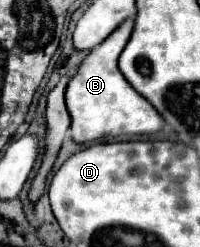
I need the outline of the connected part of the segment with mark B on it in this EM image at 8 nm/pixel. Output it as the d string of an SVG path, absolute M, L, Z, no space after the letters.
M124 21L102 45L92 49L86 59L80 63L76 75L70 79L66 89L66 105L72 117L72 139L76 143L90 143L104 137L120 137L120 135L154 135L164 127L162 115L138 95L130 83L126 83L124 75L118 69L118 57L126 47L134 21Z

